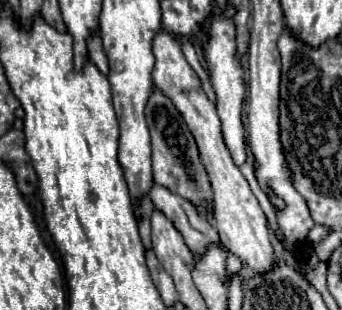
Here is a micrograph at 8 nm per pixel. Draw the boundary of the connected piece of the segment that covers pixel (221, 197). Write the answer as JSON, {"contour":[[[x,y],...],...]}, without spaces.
{"contour":[[[160,31],[156,35],[154,57],[156,57],[156,65],[152,71],[154,85],[166,97],[170,97],[174,107],[184,117],[190,133],[194,135],[194,139],[198,143],[202,163],[210,175],[210,183],[212,183],[212,191],[214,191],[214,225],[220,231],[222,243],[226,245],[228,251],[238,255],[244,261],[244,265],[248,265],[254,273],[258,273],[258,275],[268,273],[276,265],[274,249],[270,243],[268,219],[266,219],[264,211],[260,209],[258,199],[250,191],[246,177],[240,173],[236,163],[232,163],[228,147],[224,147],[224,139],[220,135],[220,119],[216,115],[216,105],[206,97],[198,75],[188,65],[180,45],[174,41],[174,37],[170,33]]]}

